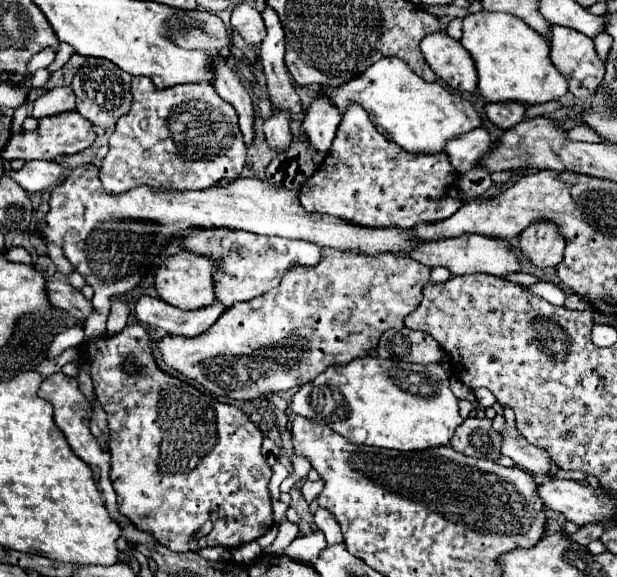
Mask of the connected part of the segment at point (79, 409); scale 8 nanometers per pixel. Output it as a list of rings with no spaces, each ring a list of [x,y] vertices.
[[[53,373],[51,377],[47,377],[47,379],[41,383],[41,387],[39,387],[37,395],[39,395],[41,399],[45,399],[45,401],[49,401],[49,403],[53,405],[53,409],[55,409],[55,423],[57,423],[57,425],[59,425],[59,429],[65,433],[65,439],[67,439],[67,443],[71,445],[71,449],[75,451],[75,455],[77,455],[77,457],[81,457],[85,463],[89,463],[89,465],[93,465],[93,467],[99,467],[101,476],[99,478],[98,485],[99,488],[101,488],[101,493],[109,514],[121,527],[121,536],[125,537],[127,541],[131,543],[144,544],[149,548],[154,547],[157,542],[153,539],[151,533],[138,530],[119,512],[116,493],[113,489],[111,480],[109,479],[109,461],[111,461],[111,457],[109,457],[109,453],[103,449],[103,445],[101,445],[101,443],[91,435],[91,431],[89,431],[91,403],[89,403],[89,399],[81,393],[77,379],[75,379],[75,377],[69,377],[69,375],[65,375],[65,373]]]

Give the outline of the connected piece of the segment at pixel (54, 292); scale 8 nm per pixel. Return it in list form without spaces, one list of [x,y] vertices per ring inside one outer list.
[[[47,277],[47,297],[49,297],[49,303],[57,309],[65,309],[69,311],[75,319],[81,319],[85,321],[91,313],[93,313],[93,307],[91,307],[91,301],[87,301],[83,297],[81,291],[73,289],[69,283],[65,281],[59,281],[55,277]]]

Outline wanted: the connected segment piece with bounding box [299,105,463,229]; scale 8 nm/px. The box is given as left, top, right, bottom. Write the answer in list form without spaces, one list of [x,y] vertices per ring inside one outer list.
[[[349,105],[349,109],[345,111],[329,155],[325,157],[323,165],[303,183],[299,191],[299,201],[310,213],[339,215],[365,227],[401,227],[401,229],[413,229],[421,223],[443,221],[463,205],[457,191],[457,173],[445,153],[415,155],[401,149],[397,143],[385,139],[373,127],[367,111],[361,105]]]

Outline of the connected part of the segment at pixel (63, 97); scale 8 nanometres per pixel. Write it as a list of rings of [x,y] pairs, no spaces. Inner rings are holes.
[[[63,85],[63,87],[55,87],[47,93],[43,93],[33,107],[33,117],[41,119],[41,117],[53,117],[57,113],[67,113],[67,111],[75,111],[75,93],[71,87]]]

